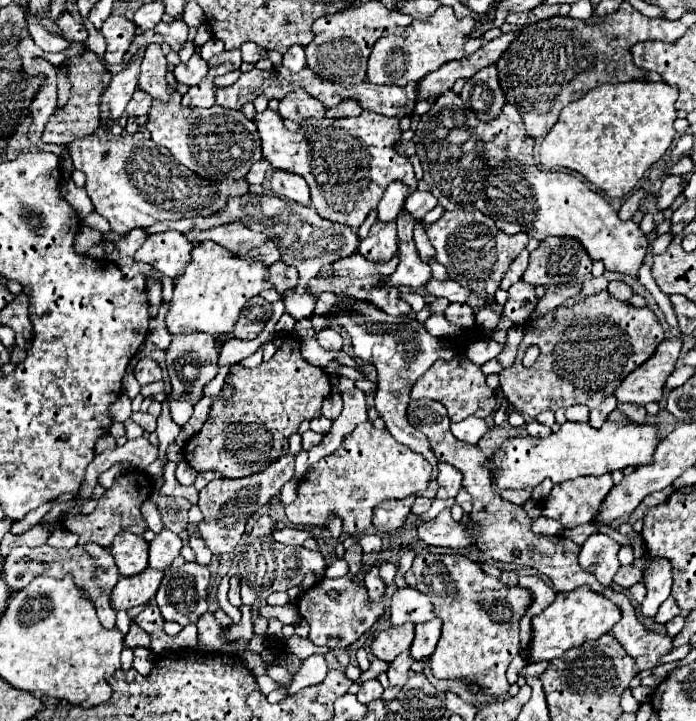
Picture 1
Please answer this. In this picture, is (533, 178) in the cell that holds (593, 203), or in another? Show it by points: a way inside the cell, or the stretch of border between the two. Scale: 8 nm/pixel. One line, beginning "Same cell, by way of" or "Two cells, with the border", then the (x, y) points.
Same cell, by way of (563, 190)

